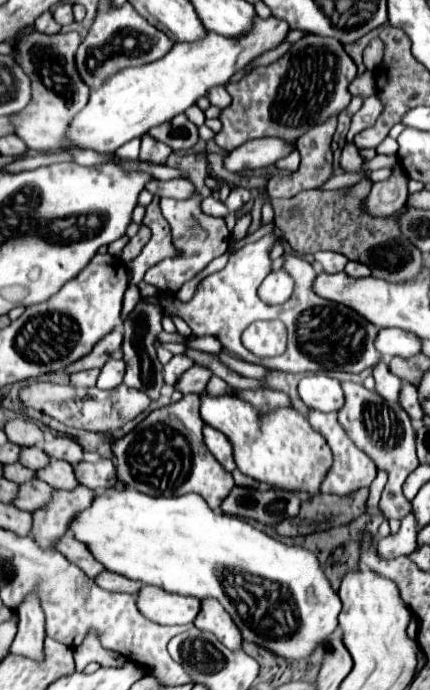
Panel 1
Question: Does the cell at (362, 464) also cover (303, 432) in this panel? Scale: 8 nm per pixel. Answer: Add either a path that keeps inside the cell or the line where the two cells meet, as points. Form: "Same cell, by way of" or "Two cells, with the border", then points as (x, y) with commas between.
Two cells, with the border (306, 416), (313, 429), (325, 436), (327, 445), (329, 445), (332, 451), (332, 464), (330, 464), (330, 469), (322, 480), (320, 492)

